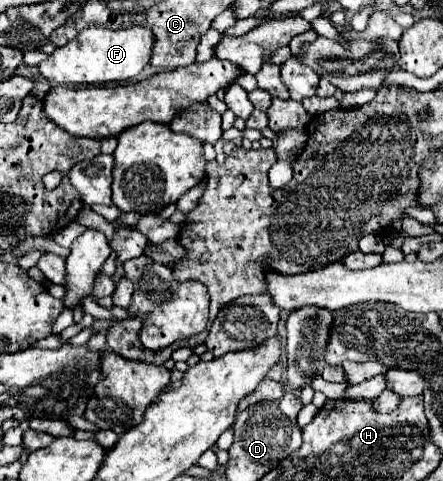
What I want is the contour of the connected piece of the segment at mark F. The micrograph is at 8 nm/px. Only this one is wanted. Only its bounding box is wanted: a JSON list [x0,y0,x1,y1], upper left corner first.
[38,26,154,84]

